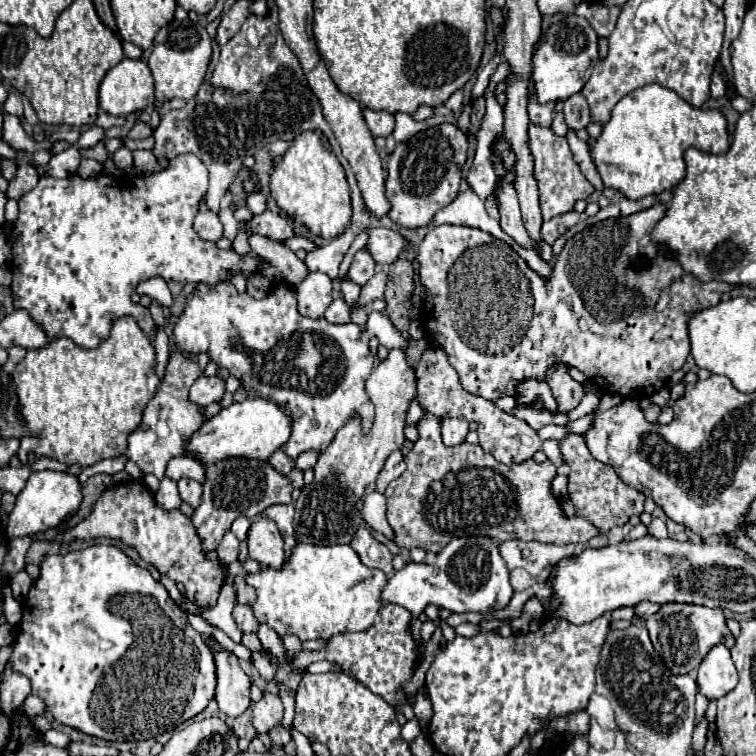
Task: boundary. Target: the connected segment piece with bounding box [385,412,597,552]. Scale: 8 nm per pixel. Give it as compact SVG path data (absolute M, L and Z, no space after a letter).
M425 414L419 422L419 440L413 444L411 452L405 456L405 472L389 484L385 490L387 498L387 520L393 528L393 542L401 548L423 548L431 552L441 552L451 538L461 536L487 536L497 542L511 538L519 540L537 540L545 544L569 544L569 542L587 542L597 536L597 528L587 520L573 516L567 518L551 494L551 480L557 474L555 466L545 460L537 464L535 460L525 460L521 464L505 466L497 462L491 454L483 452L479 444L463 442L459 446L445 446L441 442L441 424L433 414Z

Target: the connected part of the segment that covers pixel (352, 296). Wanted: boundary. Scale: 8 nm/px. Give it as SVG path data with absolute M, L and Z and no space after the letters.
M345 276L345 278L341 280L341 294L343 294L343 298L347 300L347 304L355 304L355 302L359 300L359 290L361 290L361 286L359 286L359 284L353 284L353 282L349 280L349 276Z

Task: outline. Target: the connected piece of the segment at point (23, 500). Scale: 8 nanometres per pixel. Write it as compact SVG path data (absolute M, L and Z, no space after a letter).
M55 470L33 472L27 480L27 486L17 496L13 512L9 514L7 534L9 534L9 538L21 538L21 536L27 536L27 534L43 532L47 528L55 528L63 520L67 520L67 516L75 514L79 510L81 502L83 502L81 482L75 474L55 472Z

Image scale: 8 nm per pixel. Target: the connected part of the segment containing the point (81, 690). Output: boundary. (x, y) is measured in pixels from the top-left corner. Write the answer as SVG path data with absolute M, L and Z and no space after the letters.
M93 544L83 550L73 550L67 554L45 554L41 564L41 574L33 582L33 588L29 588L27 600L23 602L23 618L17 626L17 638L13 642L13 652L9 656L9 664L15 672L23 674L31 682L31 694L39 696L45 704L45 710L63 726L71 726L75 730L81 730L83 734L107 740L107 742L139 742L157 738L165 732L171 732L179 724L187 722L189 718L197 716L205 710L209 700L215 696L215 662L211 648L203 642L201 634L193 630L193 626L187 620L185 610L177 606L177 602L169 596L165 586L157 582L147 568L137 566L127 554L123 554L117 546L111 544Z

